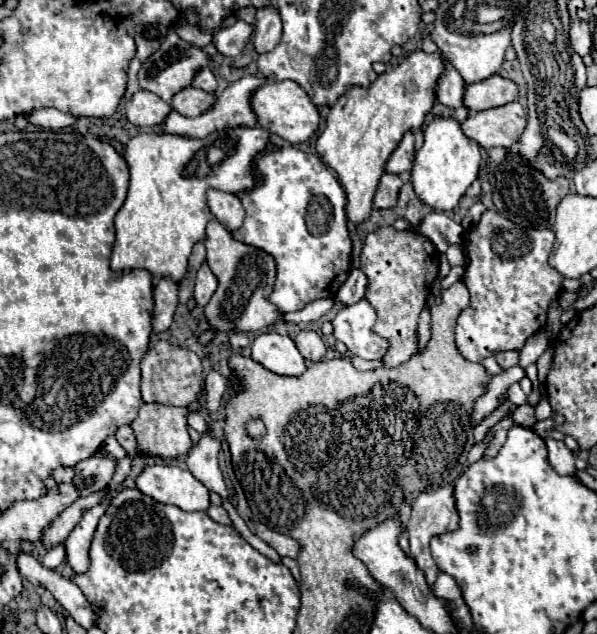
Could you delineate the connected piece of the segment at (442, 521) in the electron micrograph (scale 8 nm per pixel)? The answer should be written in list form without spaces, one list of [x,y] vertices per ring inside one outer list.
[[[454,483],[444,485],[436,491],[422,491],[414,501],[412,501],[412,515],[408,521],[408,535],[410,535],[410,555],[416,561],[416,565],[424,571],[428,585],[432,587],[438,575],[438,565],[430,555],[430,539],[436,535],[442,535],[446,531],[456,531],[460,527],[460,517],[456,509],[456,499],[454,499]]]

